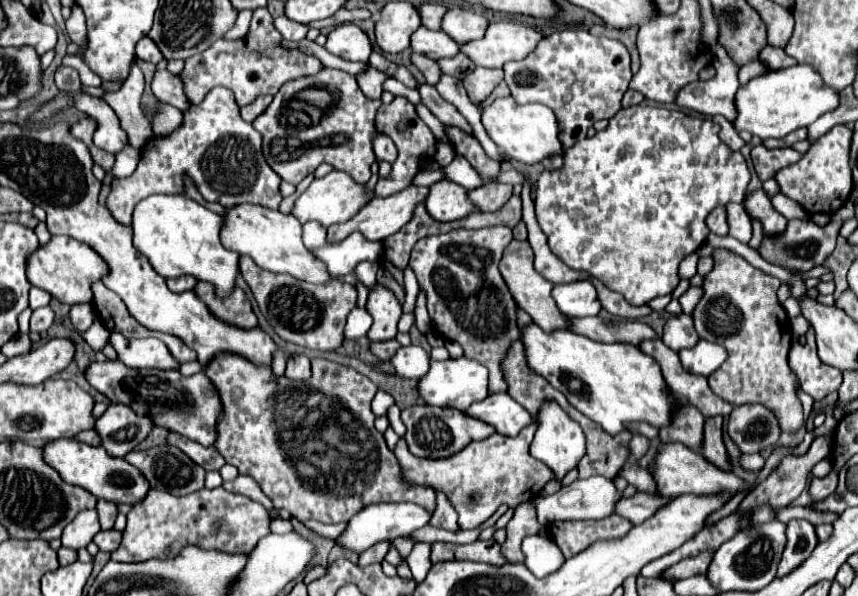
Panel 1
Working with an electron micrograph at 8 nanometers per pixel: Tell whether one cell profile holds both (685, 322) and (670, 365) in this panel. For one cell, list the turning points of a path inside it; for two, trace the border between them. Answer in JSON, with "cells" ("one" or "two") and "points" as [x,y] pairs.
{"cells":"two","points":[[662,338],[662,340],[667,344],[667,347],[670,347],[671,349],[673,349],[673,351],[678,352]]}

